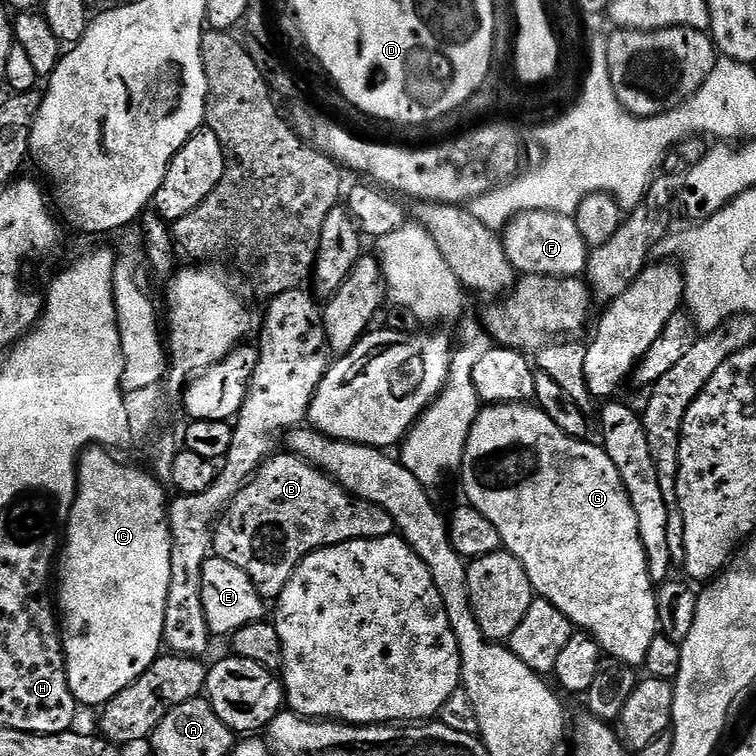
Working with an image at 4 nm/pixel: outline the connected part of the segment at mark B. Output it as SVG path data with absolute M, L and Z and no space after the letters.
M273 455L264 461L255 476L228 505L227 512L216 521L212 533L213 553L226 562L234 562L238 570L246 570L258 594L265 598L278 598L286 582L290 582L294 570L312 552L335 544L345 544L347 540L377 540L391 536L394 532L392 519L386 510L350 495L338 481L321 472L318 467L308 464L303 457L280 455Z

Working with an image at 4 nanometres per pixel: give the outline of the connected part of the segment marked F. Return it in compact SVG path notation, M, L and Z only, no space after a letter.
M523 212L502 230L506 258L517 273L526 276L579 277L587 269L589 247L578 234L575 219L557 212Z

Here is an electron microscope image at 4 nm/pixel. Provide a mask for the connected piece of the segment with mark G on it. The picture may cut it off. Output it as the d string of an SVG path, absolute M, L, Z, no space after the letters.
M525 402L523 404L489 404L481 407L477 420L470 430L469 437L466 438L465 454L462 467L459 469L458 476L464 479L464 492L467 503L476 508L482 514L486 514L486 518L490 518L490 522L494 522L494 526L498 526L498 534L500 535L500 543L510 554L514 554L514 558L518 558L518 562L522 562L522 566L526 570L526 574L532 583L533 593L541 600L548 600L554 606L558 606L558 610L562 610L562 614L566 614L566 618L570 618L570 622L577 629L583 630L588 635L594 637L600 643L601 653L607 654L613 660L620 660L624 664L629 664L631 668L639 669L643 665L646 658L646 650L650 650L650 642L654 642L654 638L660 632L660 619L658 618L658 606L656 605L657 589L654 587L650 574L648 573L648 563L646 562L646 550L642 546L642 538L638 534L638 518L634 518L634 506L630 506L630 498L626 494L626 486L622 486L622 478L618 474L618 466L614 466L614 462L610 462L610 458L605 454L603 447L599 443L588 444L587 439L575 440L566 434L562 434L562 430L558 430L558 426L554 426L554 422L549 416L537 408L535 403Z

